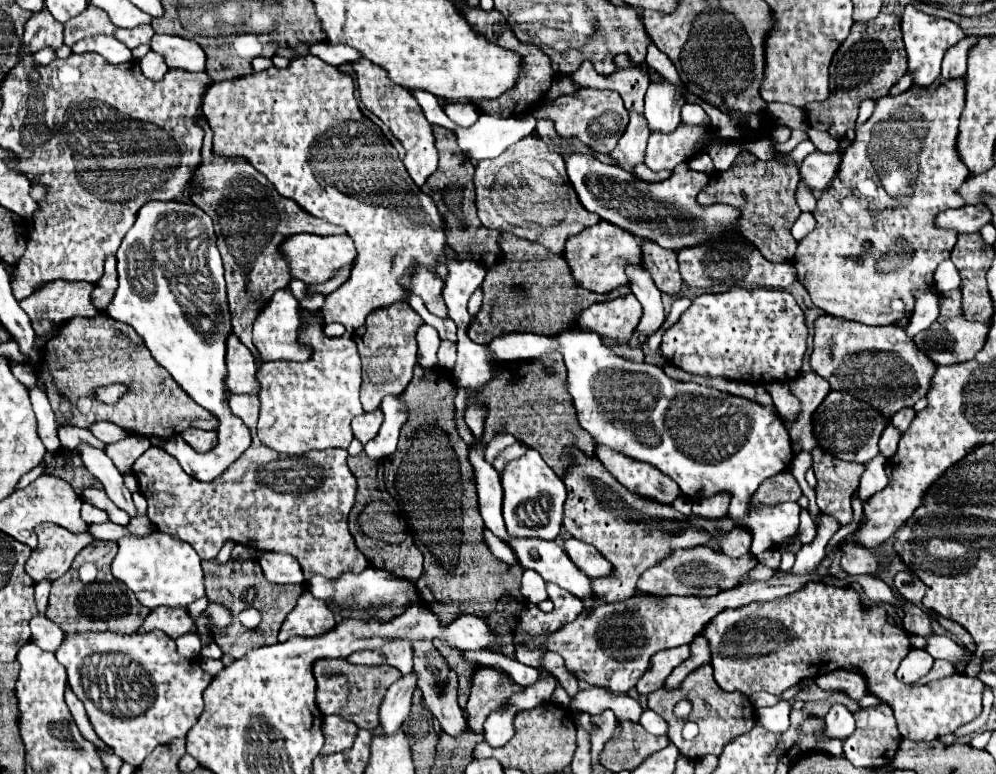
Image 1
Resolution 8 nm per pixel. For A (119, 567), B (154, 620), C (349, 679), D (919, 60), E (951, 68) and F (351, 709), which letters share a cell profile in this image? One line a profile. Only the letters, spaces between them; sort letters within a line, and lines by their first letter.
A
B
C F
D
E

